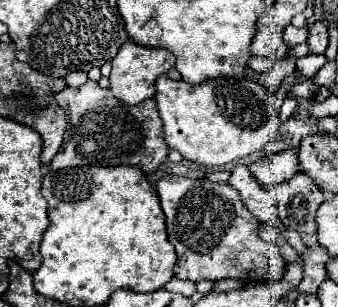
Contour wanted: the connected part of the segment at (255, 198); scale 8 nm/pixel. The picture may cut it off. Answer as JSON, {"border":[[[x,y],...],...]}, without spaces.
{"border":[[[236,167],[228,179],[228,183],[240,193],[244,205],[252,215],[256,215],[266,225],[272,225],[279,230],[280,253],[286,262],[292,263],[299,259],[298,253],[287,243],[286,232],[276,213],[276,197],[266,191],[248,171],[248,167]]]}

